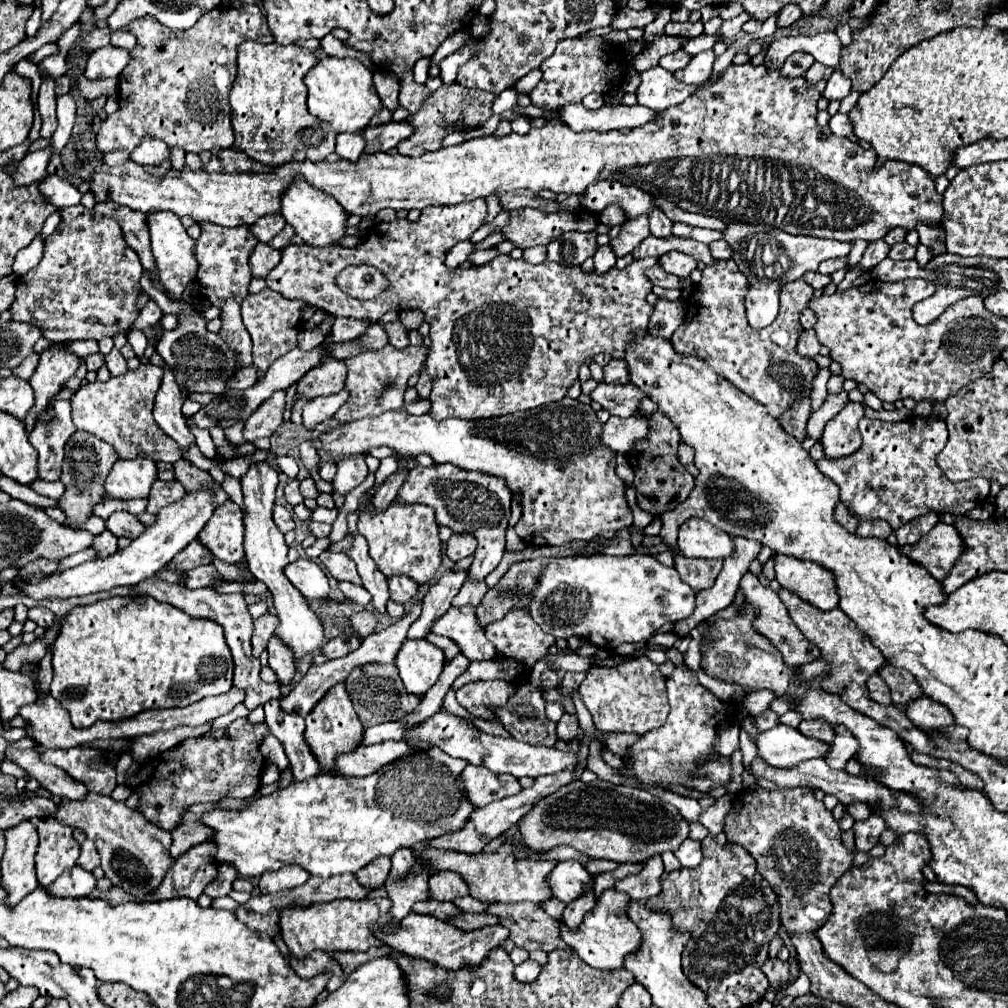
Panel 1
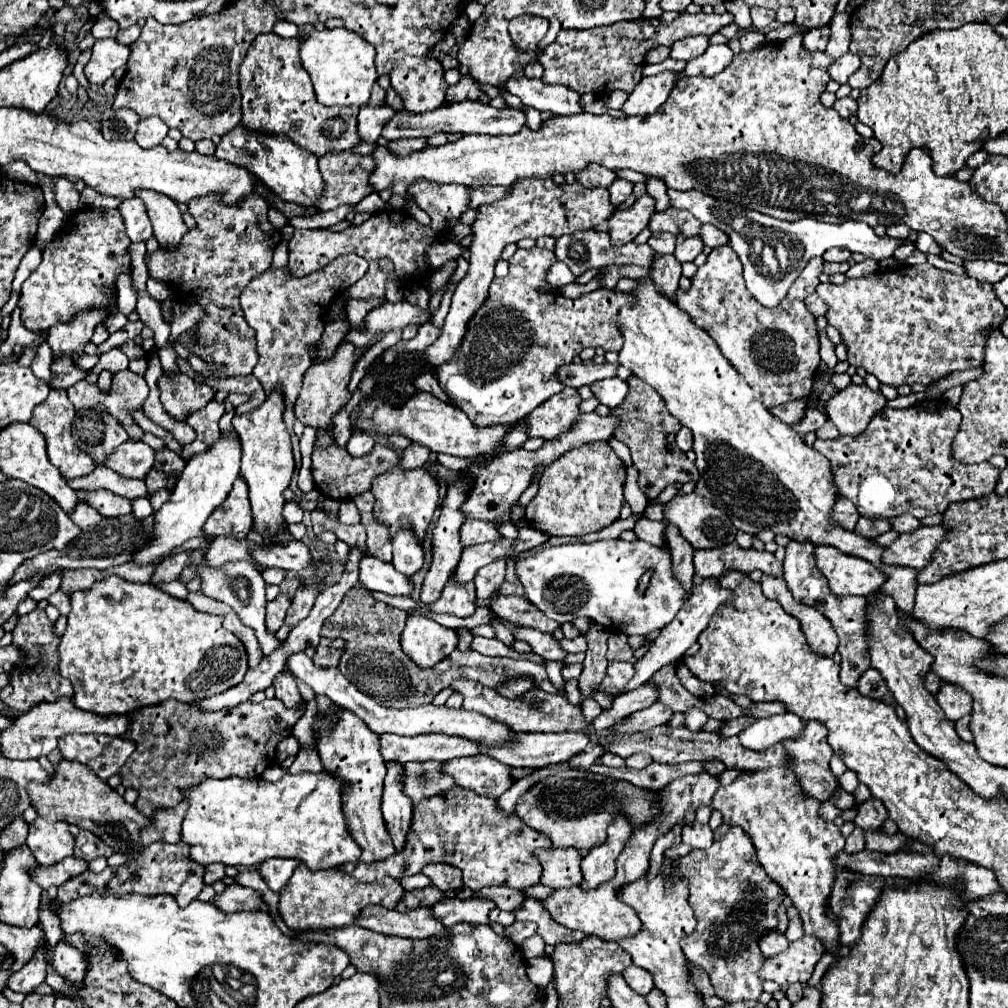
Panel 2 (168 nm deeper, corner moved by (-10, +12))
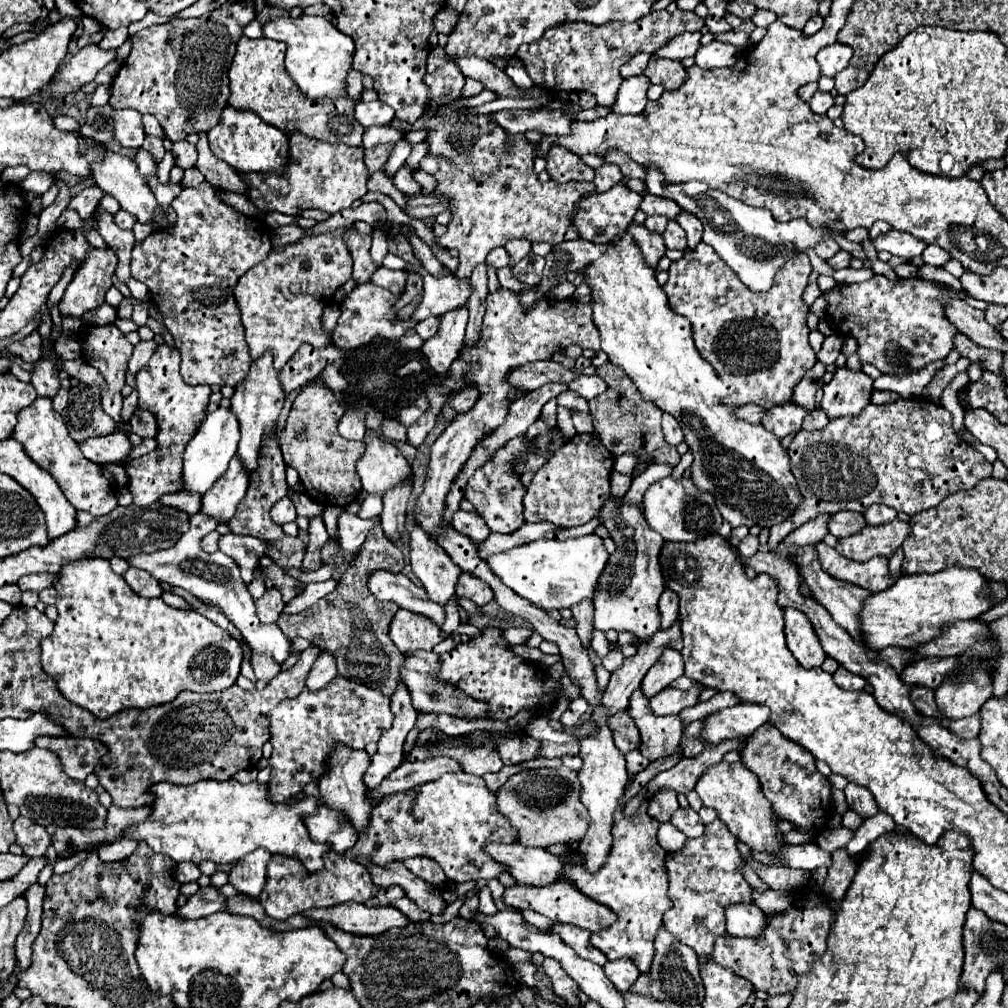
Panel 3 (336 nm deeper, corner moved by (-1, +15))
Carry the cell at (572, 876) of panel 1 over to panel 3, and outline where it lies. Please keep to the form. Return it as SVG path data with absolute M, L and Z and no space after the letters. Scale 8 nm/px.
M521 843L511 845L487 845L487 853L509 867L509 873L523 885L551 885L563 877L563 859L549 853L543 847L525 847Z

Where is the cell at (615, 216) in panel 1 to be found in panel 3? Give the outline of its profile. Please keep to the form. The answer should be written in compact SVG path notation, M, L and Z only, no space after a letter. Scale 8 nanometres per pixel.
M605 163L603 167L599 167L595 171L595 187L597 187L597 193L605 193L607 189L611 189L613 185L617 185L619 181L623 179L623 175L619 173L619 167L617 165L611 165L611 163Z

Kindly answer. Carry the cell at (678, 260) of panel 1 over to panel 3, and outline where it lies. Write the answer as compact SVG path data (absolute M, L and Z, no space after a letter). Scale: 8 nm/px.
M669 221L667 231L663 233L663 239L665 239L665 247L667 249L679 249L679 251L685 251L687 249L685 231L681 229L681 225L677 221Z

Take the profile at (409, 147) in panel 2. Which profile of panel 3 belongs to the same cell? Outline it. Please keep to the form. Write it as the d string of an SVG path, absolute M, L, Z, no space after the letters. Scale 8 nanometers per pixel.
M377 145L373 149L365 149L365 165L367 165L369 173L383 169L383 165L387 163L387 159L391 155L391 147L393 145L387 145L387 147L385 145Z

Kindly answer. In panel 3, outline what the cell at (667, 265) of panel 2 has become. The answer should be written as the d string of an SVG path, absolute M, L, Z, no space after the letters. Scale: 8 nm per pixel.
M635 223L629 225L627 233L631 233L635 245L641 249L645 263L657 271L659 259L665 257L665 251L667 251L663 245L663 237L655 237L653 233L647 233L645 225L635 225Z

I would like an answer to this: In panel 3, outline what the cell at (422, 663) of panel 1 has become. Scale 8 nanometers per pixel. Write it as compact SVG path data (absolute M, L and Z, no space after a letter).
M399 609L391 621L389 637L401 653L415 653L433 651L433 647L445 639L445 633L431 619L413 611Z

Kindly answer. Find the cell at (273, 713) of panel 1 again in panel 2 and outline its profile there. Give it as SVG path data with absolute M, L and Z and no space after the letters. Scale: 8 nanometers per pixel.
M286 670L278 672L276 680L274 680L274 688L276 688L276 698L284 702L284 706L288 708L296 708L302 702L302 696L298 692L296 680L292 674L288 674Z

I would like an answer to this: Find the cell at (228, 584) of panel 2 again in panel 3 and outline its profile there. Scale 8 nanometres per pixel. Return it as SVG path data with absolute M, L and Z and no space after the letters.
M197 513L191 517L189 531L171 549L161 549L159 553L149 553L149 555L139 553L139 557L131 557L129 563L133 567L149 571L159 581L167 581L173 587L181 587L181 589L189 591L191 595L199 597L201 601L217 605L225 613L225 617L241 631L247 645L255 653L269 653L269 655L273 655L273 659L279 665L283 665L285 659L291 655L291 643L277 625L263 625L257 619L255 599L251 597L247 583L241 579L239 565L221 551L205 553L201 549L201 539L207 535L207 531L213 531L217 525L219 525L219 521L211 521L211 517L203 517L203 513Z

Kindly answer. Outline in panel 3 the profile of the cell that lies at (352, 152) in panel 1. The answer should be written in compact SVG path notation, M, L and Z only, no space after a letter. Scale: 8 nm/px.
M371 101L371 103L357 103L355 105L355 119L367 129L373 125L389 125L393 121L395 113L393 109L383 101Z

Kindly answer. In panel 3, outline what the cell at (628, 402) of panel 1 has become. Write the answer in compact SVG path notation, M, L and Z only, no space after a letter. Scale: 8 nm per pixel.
M579 375L575 381L571 381L569 389L577 391L583 399L591 401L593 397L597 397L597 395L601 395L601 393L607 391L607 383L605 383L599 375L593 375L593 377L589 377L589 375Z

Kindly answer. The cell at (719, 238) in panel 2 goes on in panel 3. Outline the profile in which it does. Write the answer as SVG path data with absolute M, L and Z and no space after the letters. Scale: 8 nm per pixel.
M683 211L683 213L677 217L677 223L685 229L687 239L689 239L689 247L693 249L693 247L701 241L701 237L703 237L703 225L699 223L699 219L697 219L695 215L691 215L691 213L687 213L687 211Z

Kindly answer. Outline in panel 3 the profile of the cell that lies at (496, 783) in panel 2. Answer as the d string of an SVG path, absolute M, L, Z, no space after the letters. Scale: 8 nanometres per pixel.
M431 757L427 761L413 761L413 763L403 761L403 765L399 769L395 769L395 773L391 773L391 777L387 777L387 781L383 781L383 793L407 791L407 789L413 789L427 781L435 781L443 773L449 773L449 771L461 773L463 767L461 767L461 763L457 763L451 757Z

